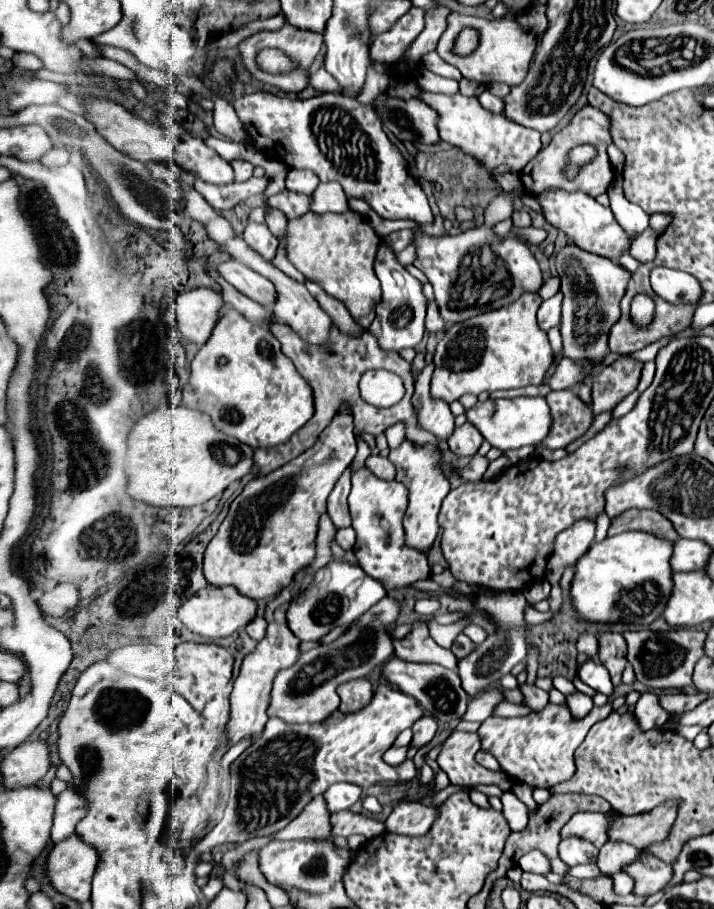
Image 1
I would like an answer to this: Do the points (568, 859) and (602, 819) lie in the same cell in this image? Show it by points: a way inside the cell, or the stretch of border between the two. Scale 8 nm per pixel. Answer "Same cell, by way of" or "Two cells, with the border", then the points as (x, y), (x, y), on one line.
Two cells, with the border (562, 839), (566, 839), (567, 837), (578, 837), (592, 842), (592, 844), (594, 844), (594, 846), (596, 846), (596, 848), (599, 849)

